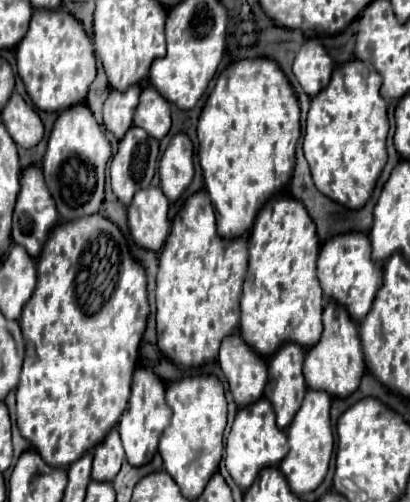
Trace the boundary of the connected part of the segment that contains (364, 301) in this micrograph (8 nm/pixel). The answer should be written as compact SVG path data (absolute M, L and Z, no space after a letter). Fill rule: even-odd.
M347 232L333 236L321 246L317 278L321 282L323 294L345 306L355 322L361 322L363 316L367 316L367 308L371 308L371 300L375 298L379 284L383 282L383 268L371 258L369 238L363 232Z

